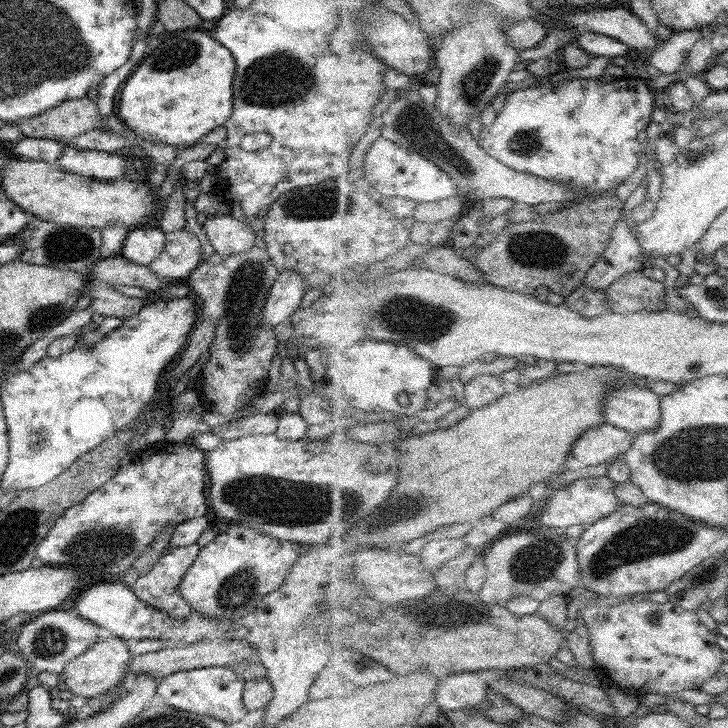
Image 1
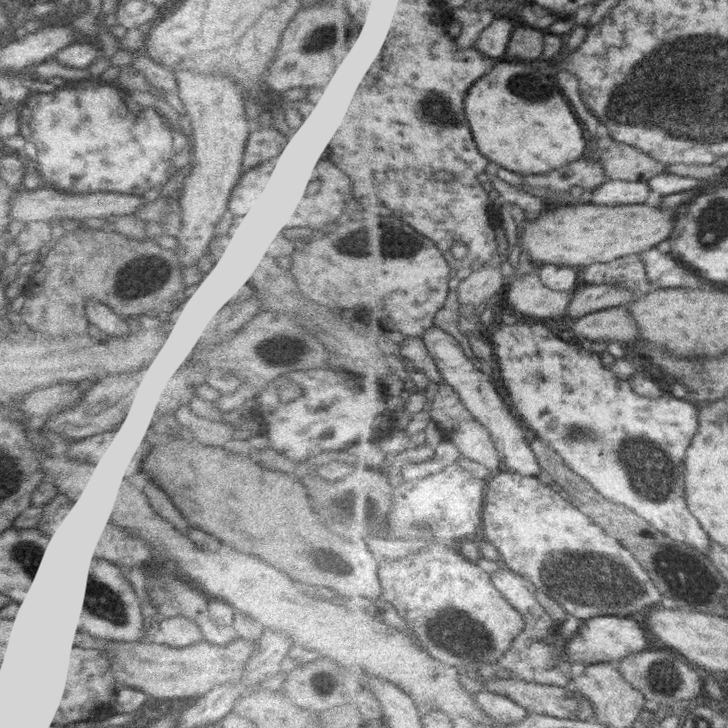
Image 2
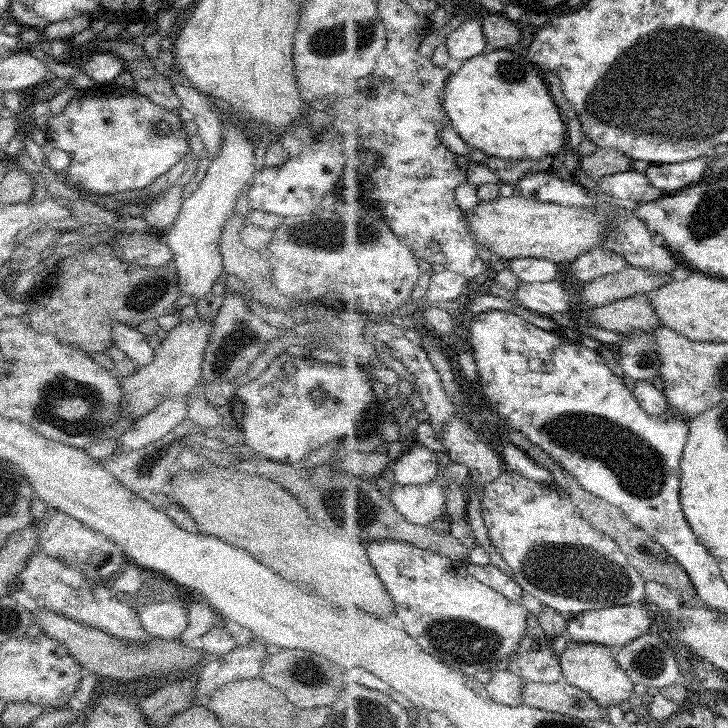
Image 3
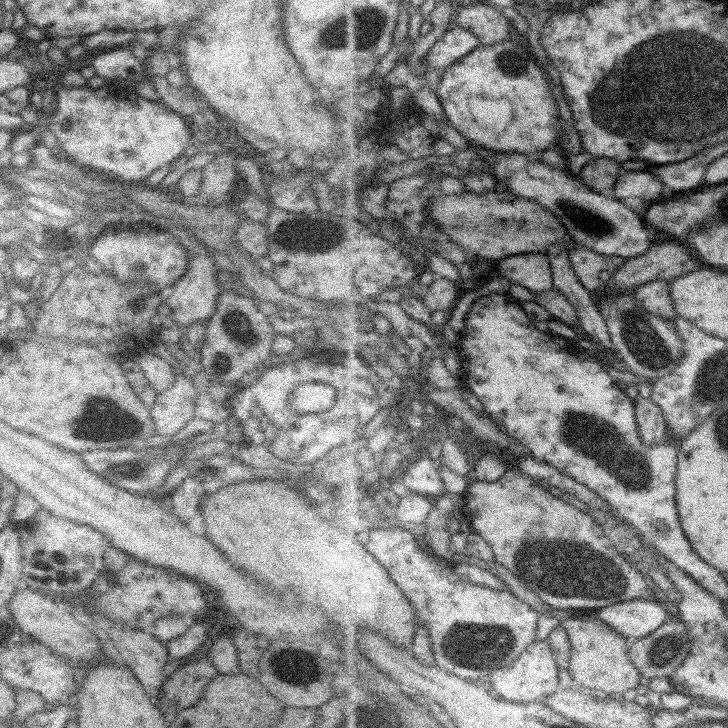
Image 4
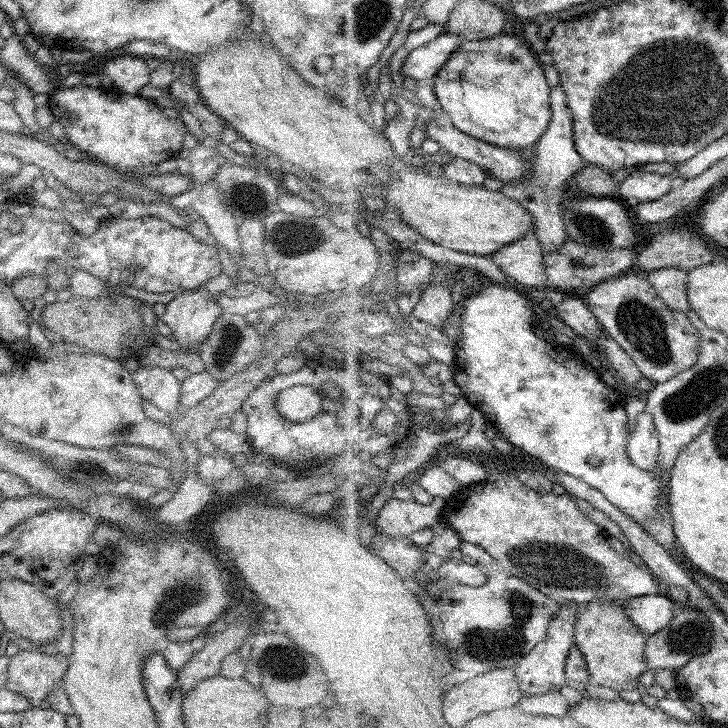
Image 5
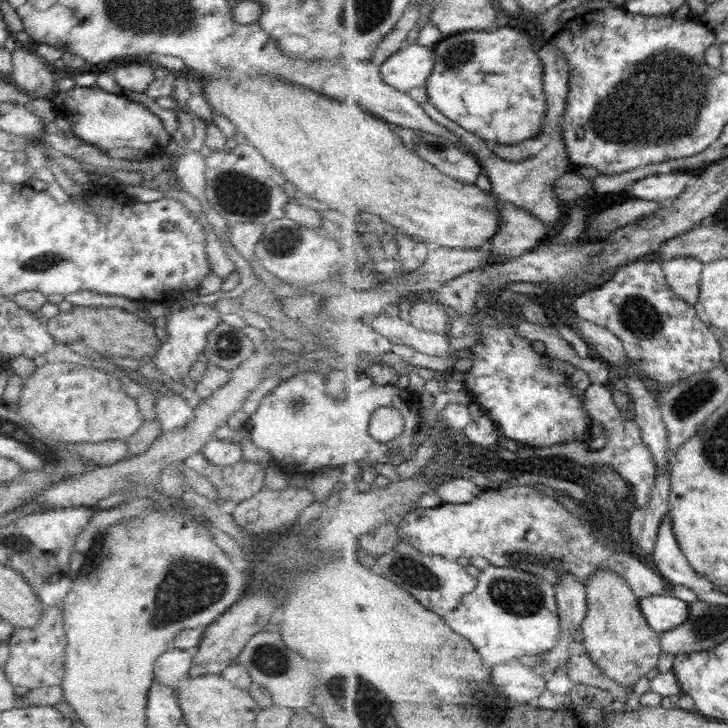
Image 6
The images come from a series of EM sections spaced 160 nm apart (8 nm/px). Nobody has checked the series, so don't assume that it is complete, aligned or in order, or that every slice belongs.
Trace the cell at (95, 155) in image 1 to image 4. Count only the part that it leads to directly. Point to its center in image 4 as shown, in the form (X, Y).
(642, 184)

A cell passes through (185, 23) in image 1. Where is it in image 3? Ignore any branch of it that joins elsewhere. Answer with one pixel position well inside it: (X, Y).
(501, 33)

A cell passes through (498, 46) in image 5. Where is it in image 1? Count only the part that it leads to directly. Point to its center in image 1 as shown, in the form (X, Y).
(181, 93)

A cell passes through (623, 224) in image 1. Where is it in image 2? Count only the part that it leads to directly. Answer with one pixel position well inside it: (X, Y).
(99, 314)

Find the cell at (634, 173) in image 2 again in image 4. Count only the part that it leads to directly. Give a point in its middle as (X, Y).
(601, 175)

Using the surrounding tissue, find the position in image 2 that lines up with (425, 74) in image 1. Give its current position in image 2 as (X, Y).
(256, 93)

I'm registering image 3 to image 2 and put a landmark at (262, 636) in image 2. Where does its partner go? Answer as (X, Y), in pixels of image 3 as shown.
(252, 631)

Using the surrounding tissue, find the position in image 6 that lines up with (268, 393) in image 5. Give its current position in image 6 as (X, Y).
(268, 393)

